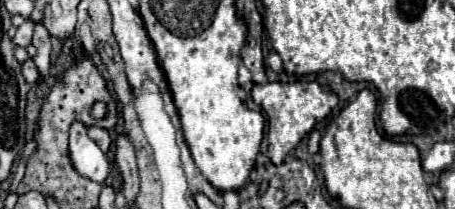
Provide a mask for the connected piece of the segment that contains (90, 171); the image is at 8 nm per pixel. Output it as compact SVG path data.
M81 122L71 124L71 160L75 170L93 180L103 184L109 176L109 160L103 150L87 136L87 126Z

